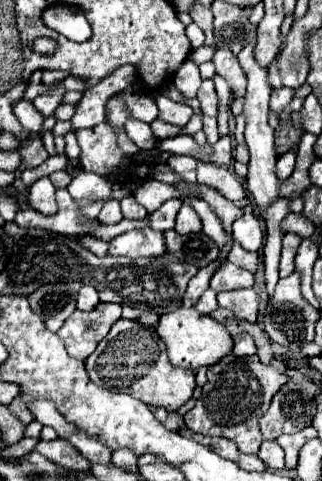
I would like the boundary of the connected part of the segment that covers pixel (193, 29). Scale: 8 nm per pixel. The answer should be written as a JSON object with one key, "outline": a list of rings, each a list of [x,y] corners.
{"outline":[[[190,23],[190,25],[186,27],[186,35],[188,35],[188,39],[190,39],[192,49],[198,49],[200,45],[204,45],[204,33],[202,33],[202,29],[200,29],[196,23]]]}

